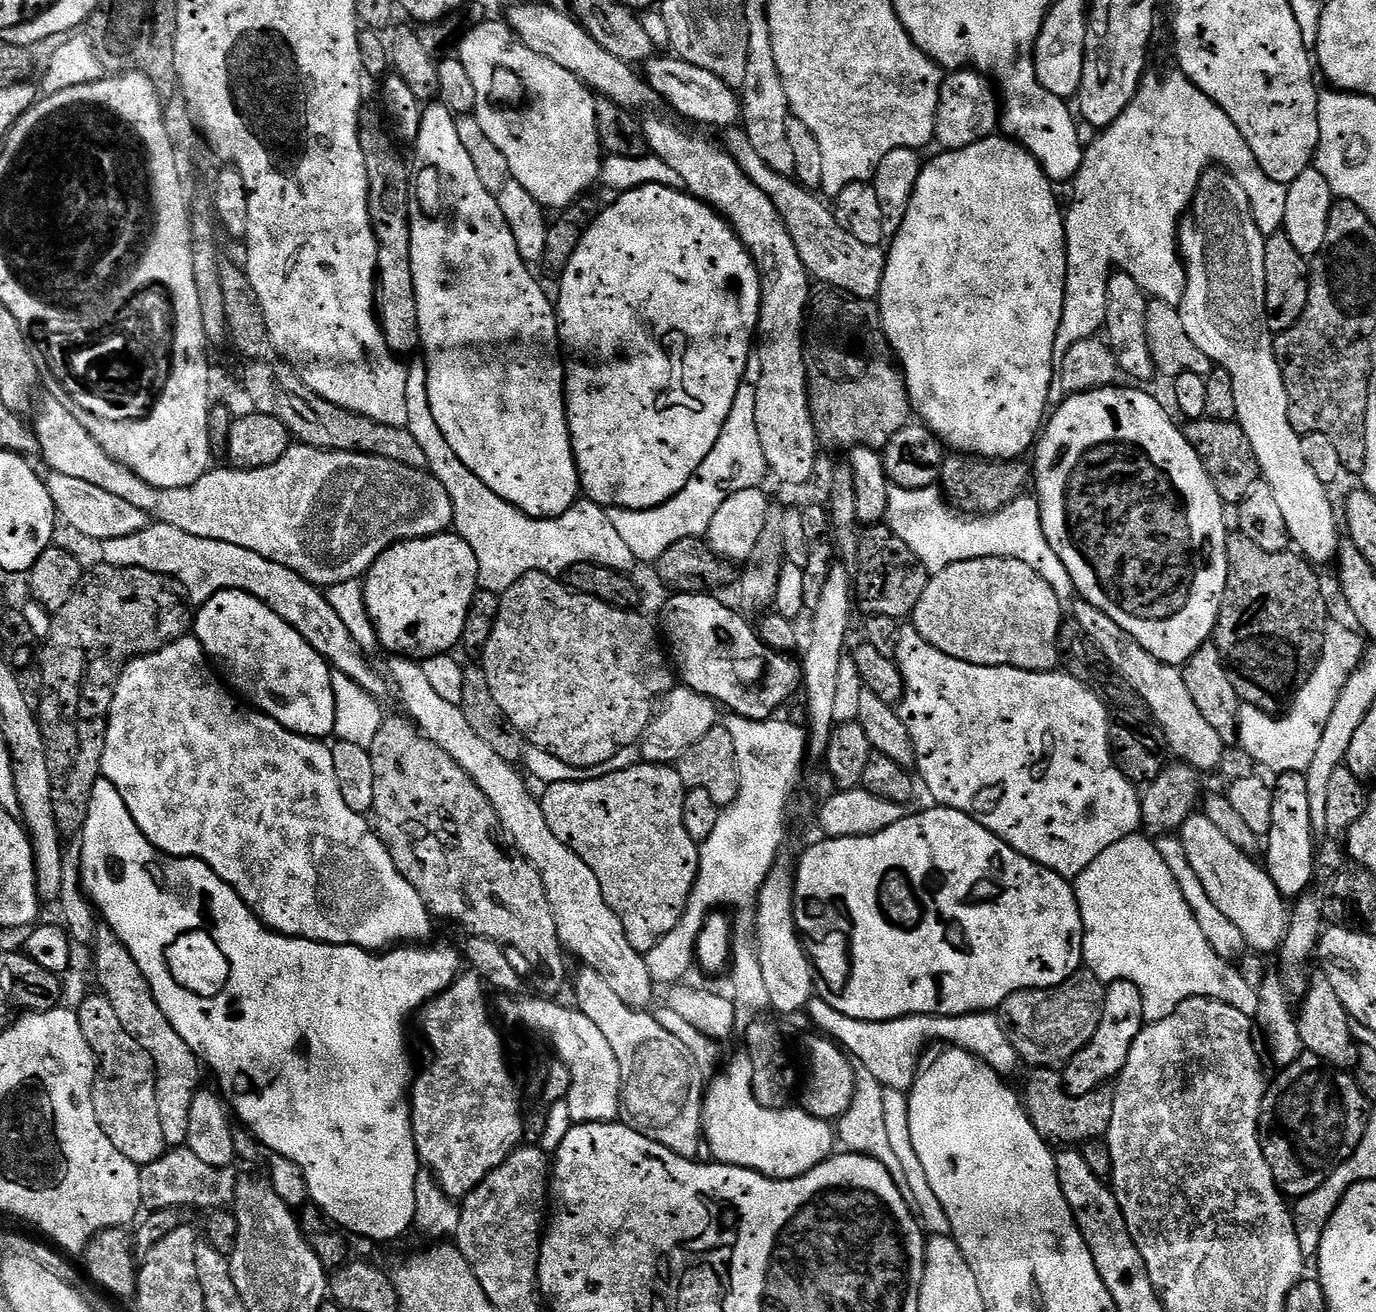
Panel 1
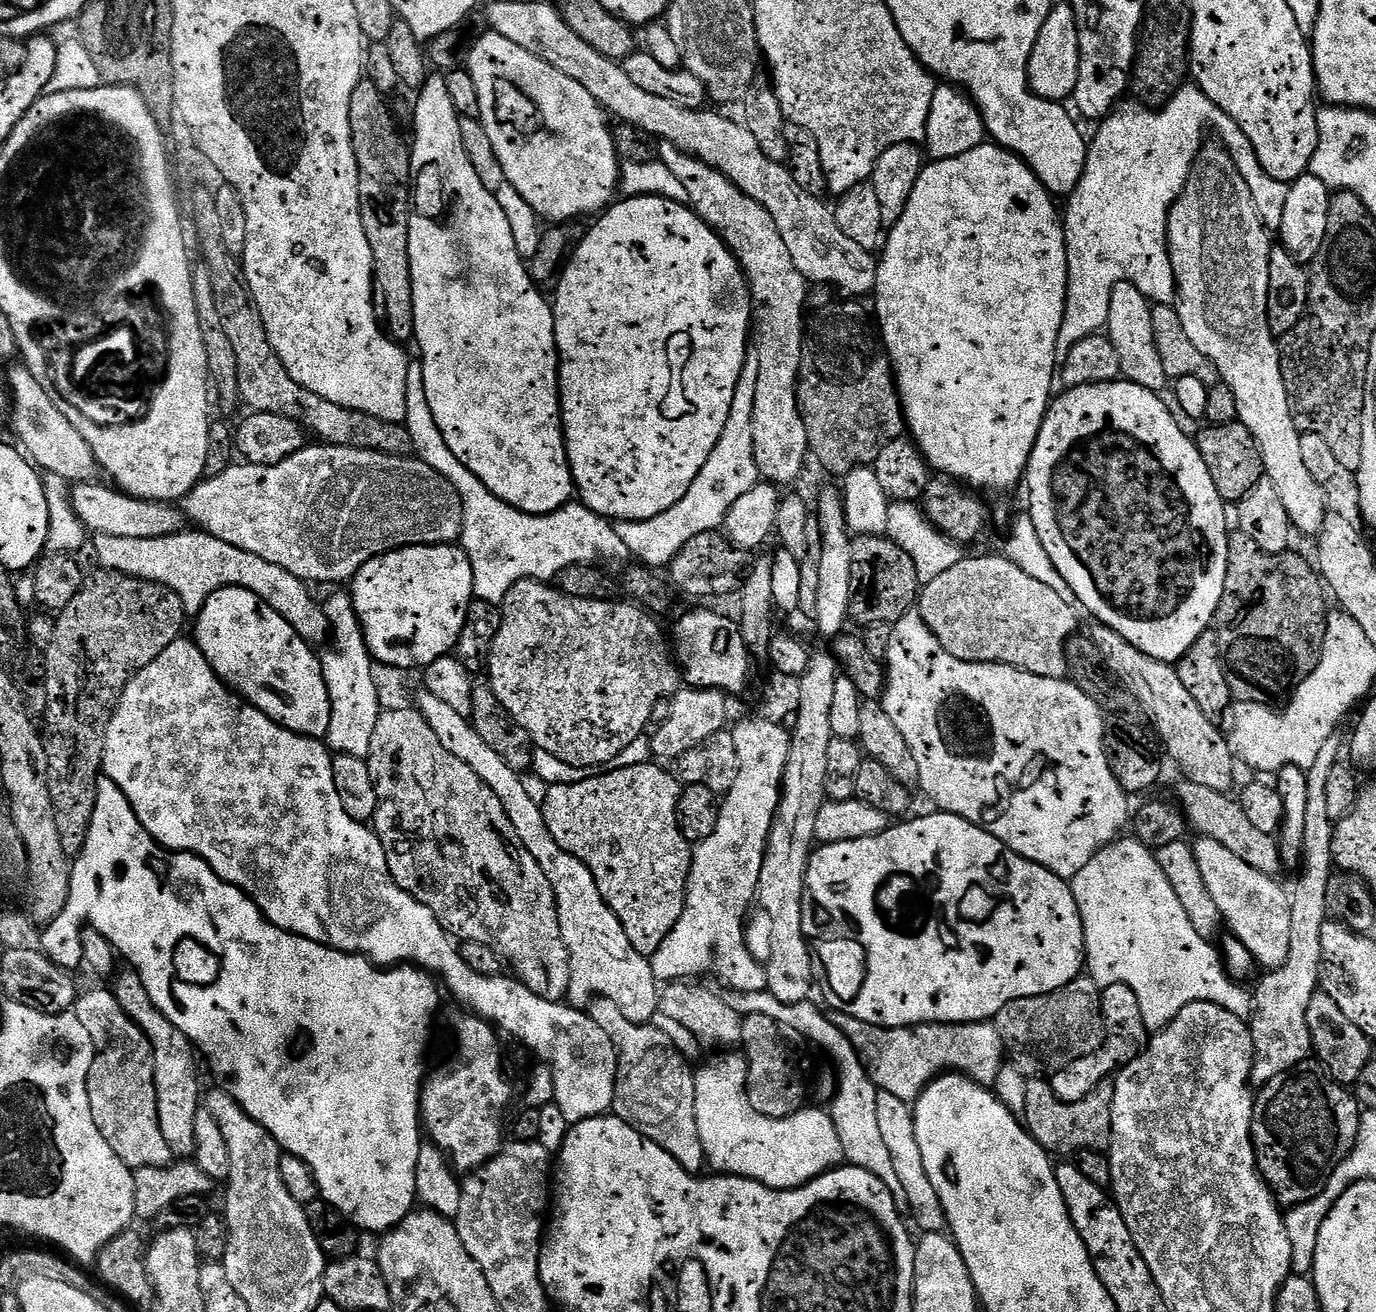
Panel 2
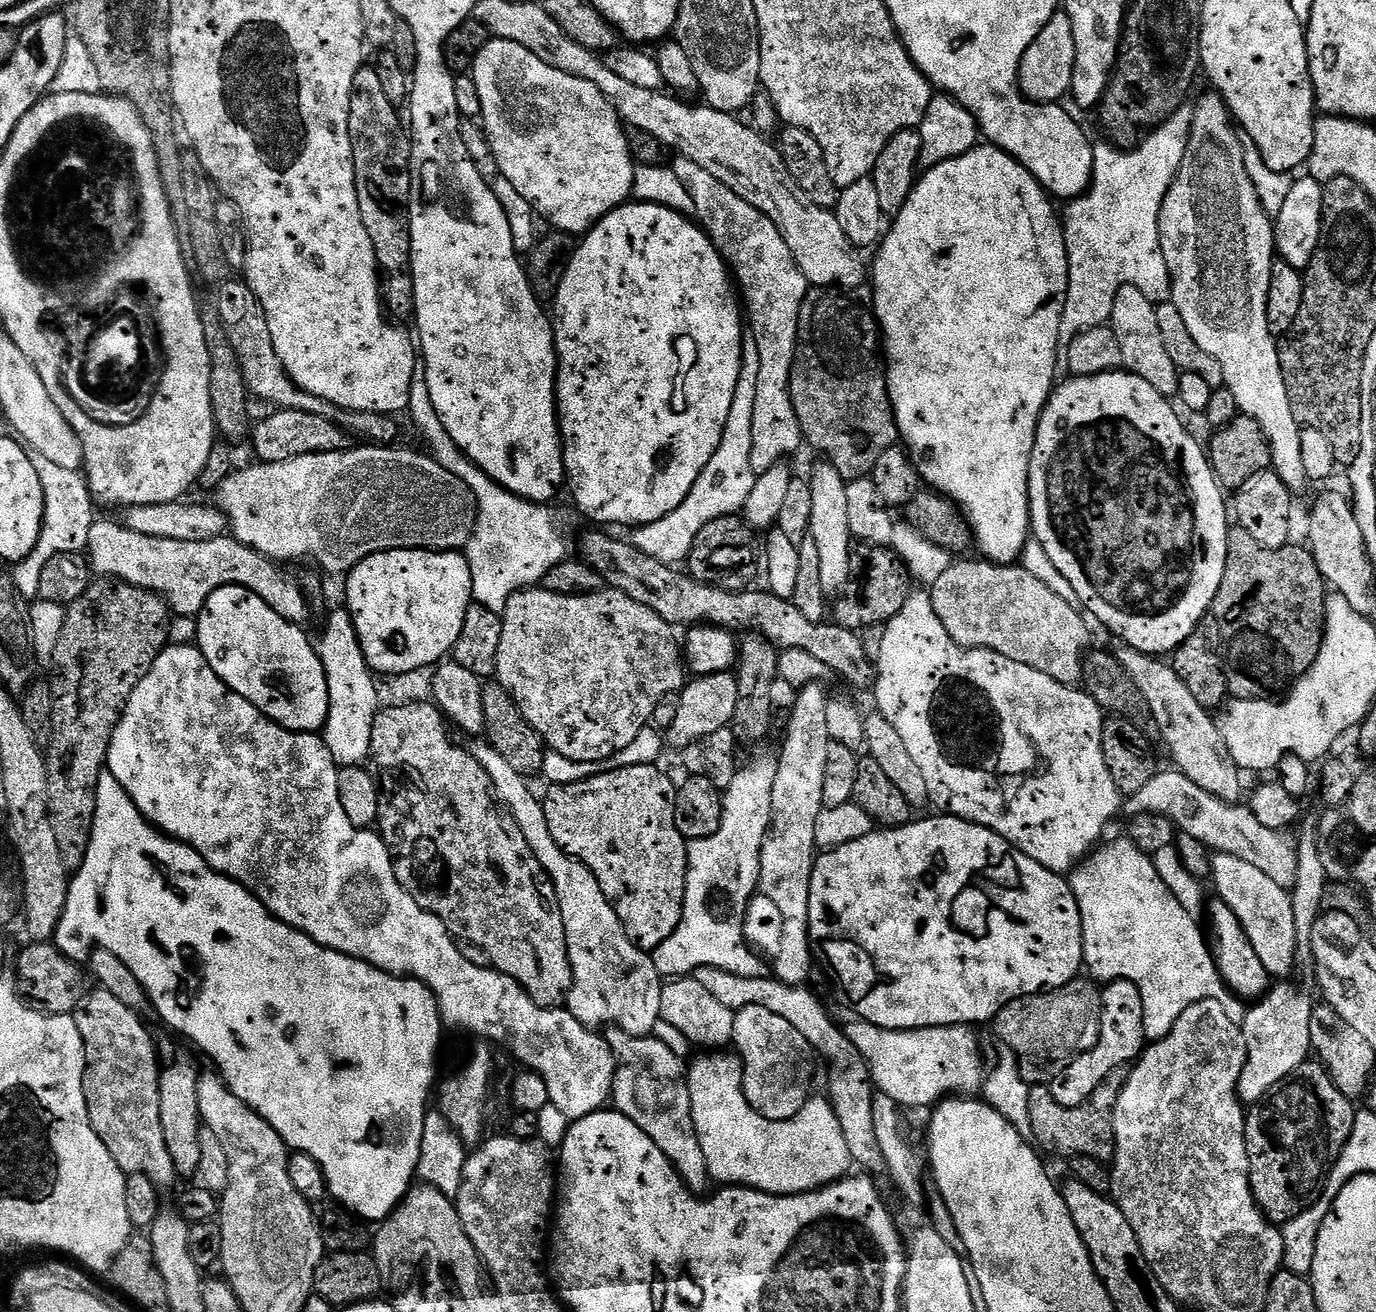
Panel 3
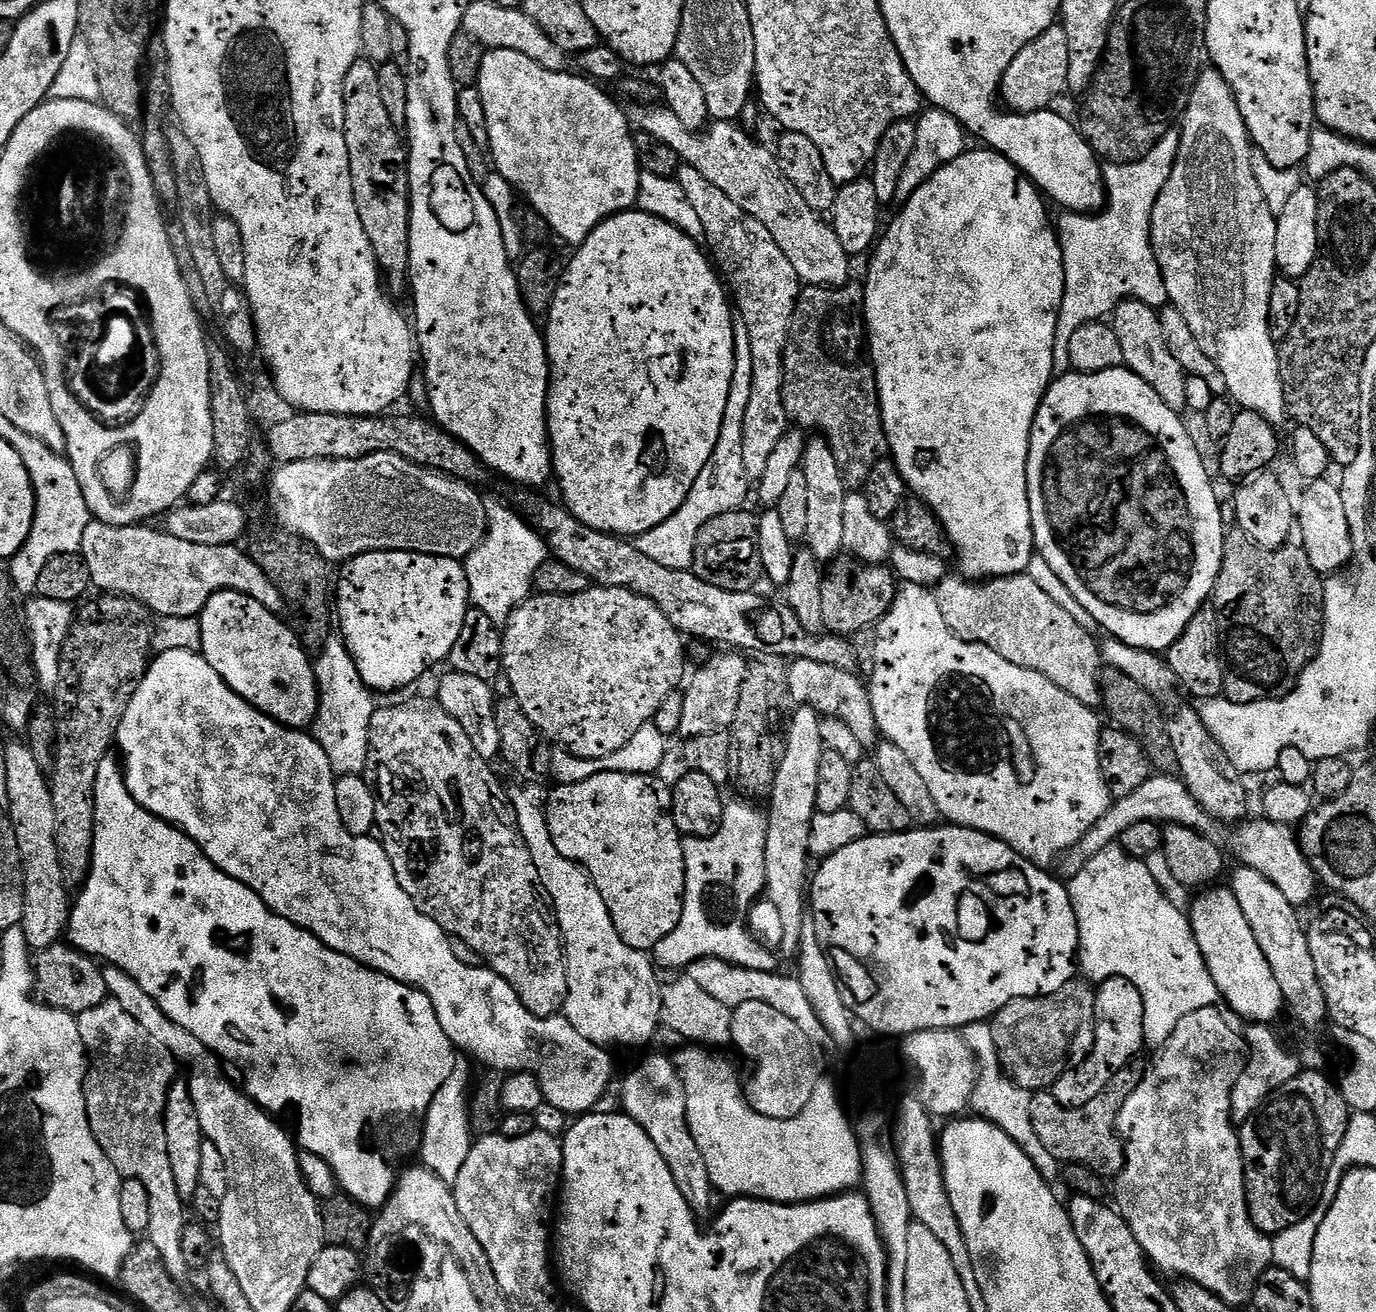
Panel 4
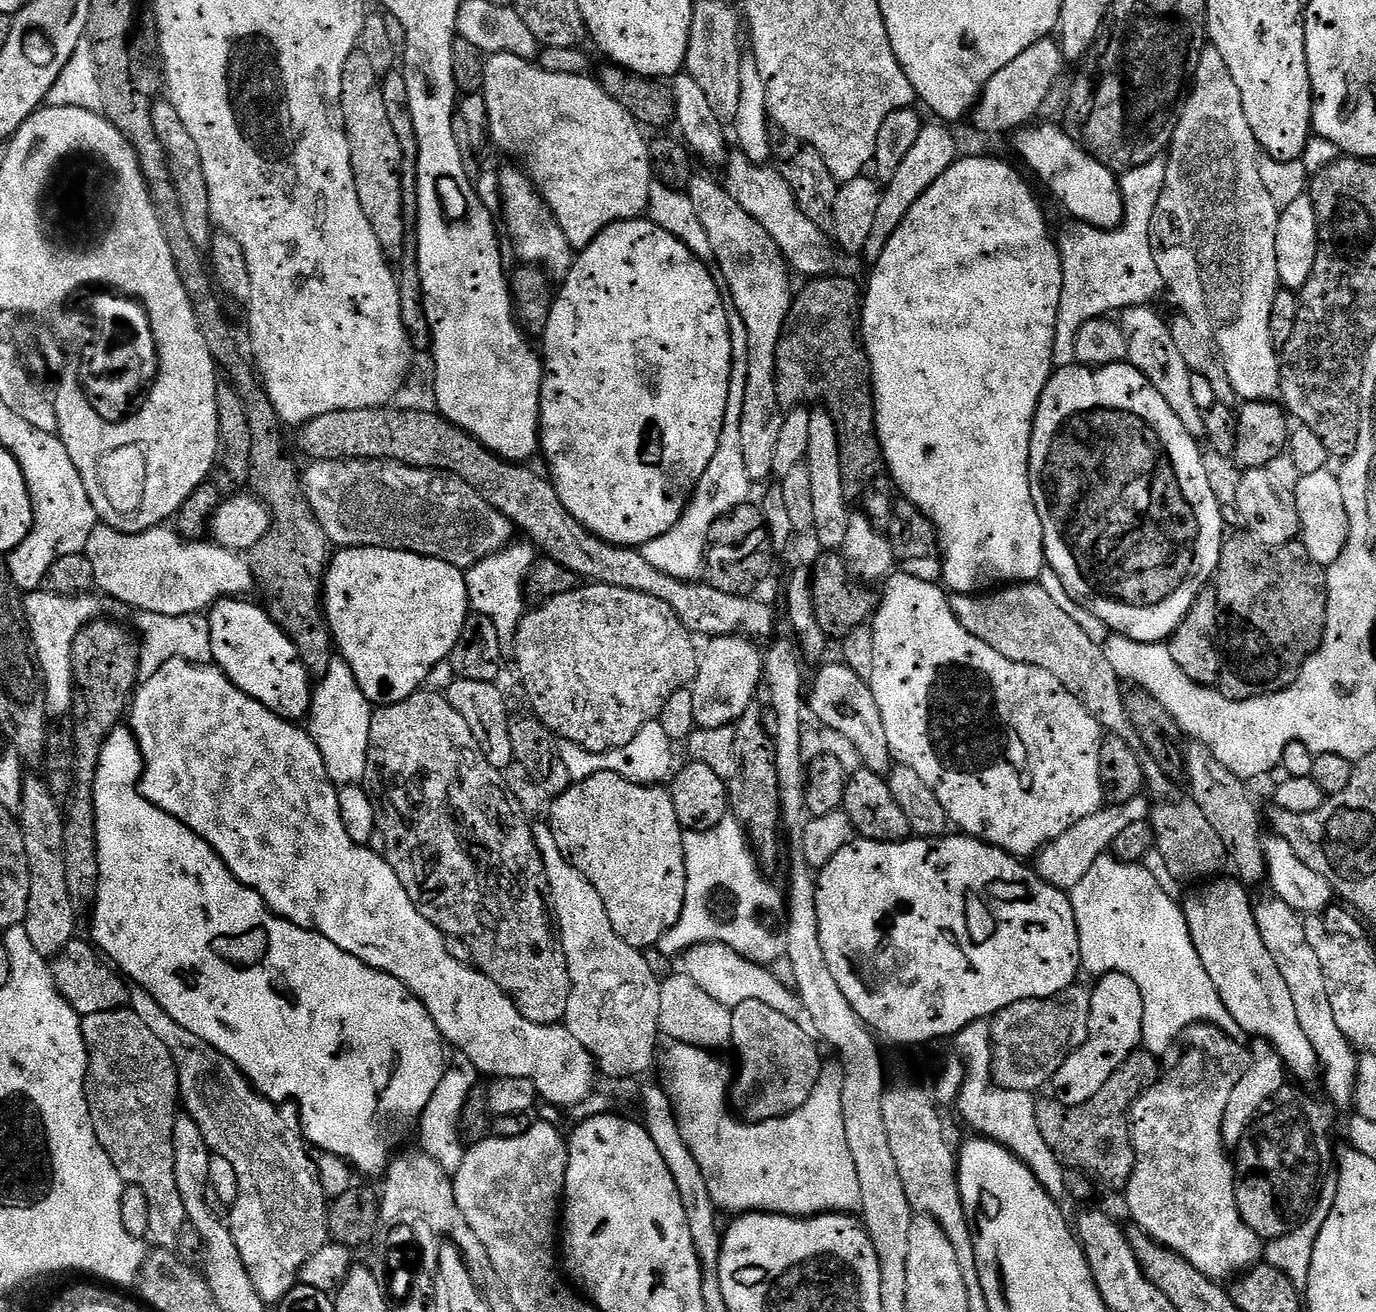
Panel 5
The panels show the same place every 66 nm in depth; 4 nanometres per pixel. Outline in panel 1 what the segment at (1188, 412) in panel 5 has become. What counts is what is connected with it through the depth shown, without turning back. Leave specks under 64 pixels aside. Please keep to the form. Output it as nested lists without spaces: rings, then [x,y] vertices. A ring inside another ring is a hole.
[[[1119,270],[1113,271],[1107,277],[1108,285],[1104,288],[1104,316],[1102,312],[1102,328],[1108,331],[1106,335],[1106,343],[1112,348],[1114,358],[1118,362],[1121,373],[1126,377],[1129,376],[1129,381],[1144,382],[1140,380],[1148,380],[1151,376],[1157,375],[1156,367],[1154,366],[1154,358],[1150,358],[1150,342],[1146,342],[1146,310],[1148,309],[1149,296],[1142,290],[1142,286],[1138,286],[1138,282],[1134,282],[1134,278],[1130,278],[1130,274]]]

